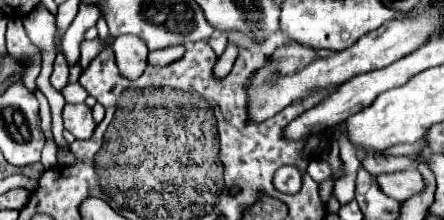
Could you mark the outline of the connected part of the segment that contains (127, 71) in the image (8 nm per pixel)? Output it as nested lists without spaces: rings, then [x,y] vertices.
[[[124,35],[114,39],[114,53],[120,75],[126,79],[138,79],[148,65],[148,47],[140,37]]]

